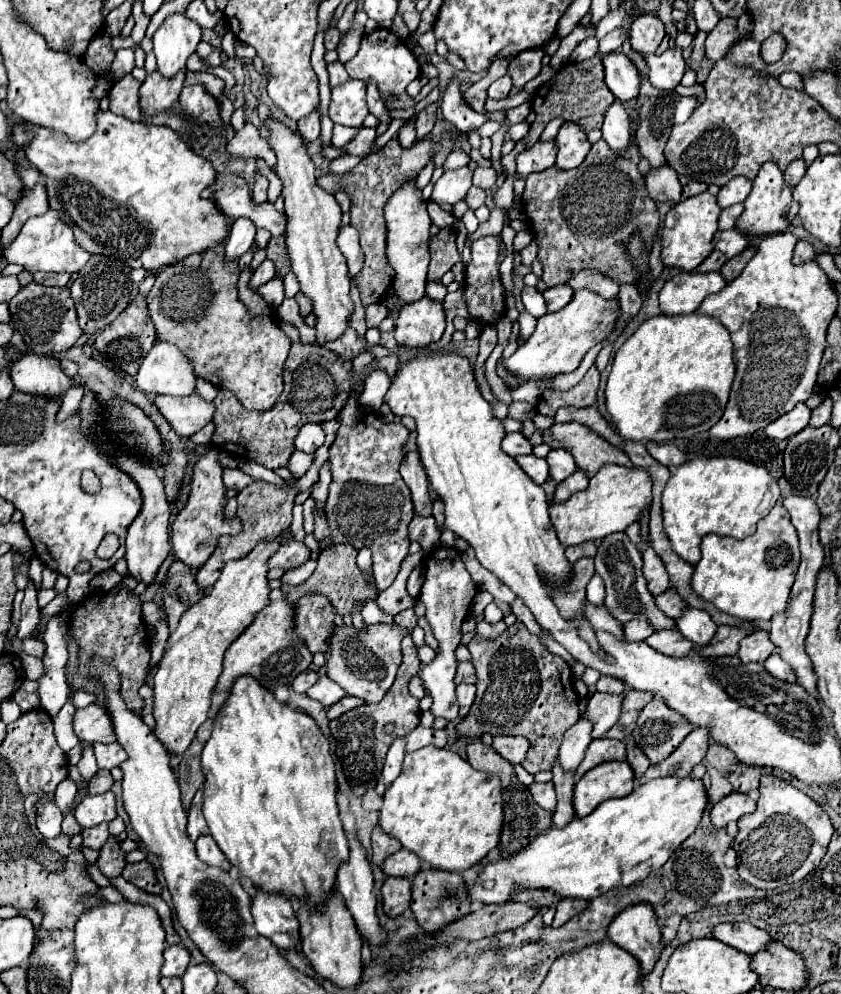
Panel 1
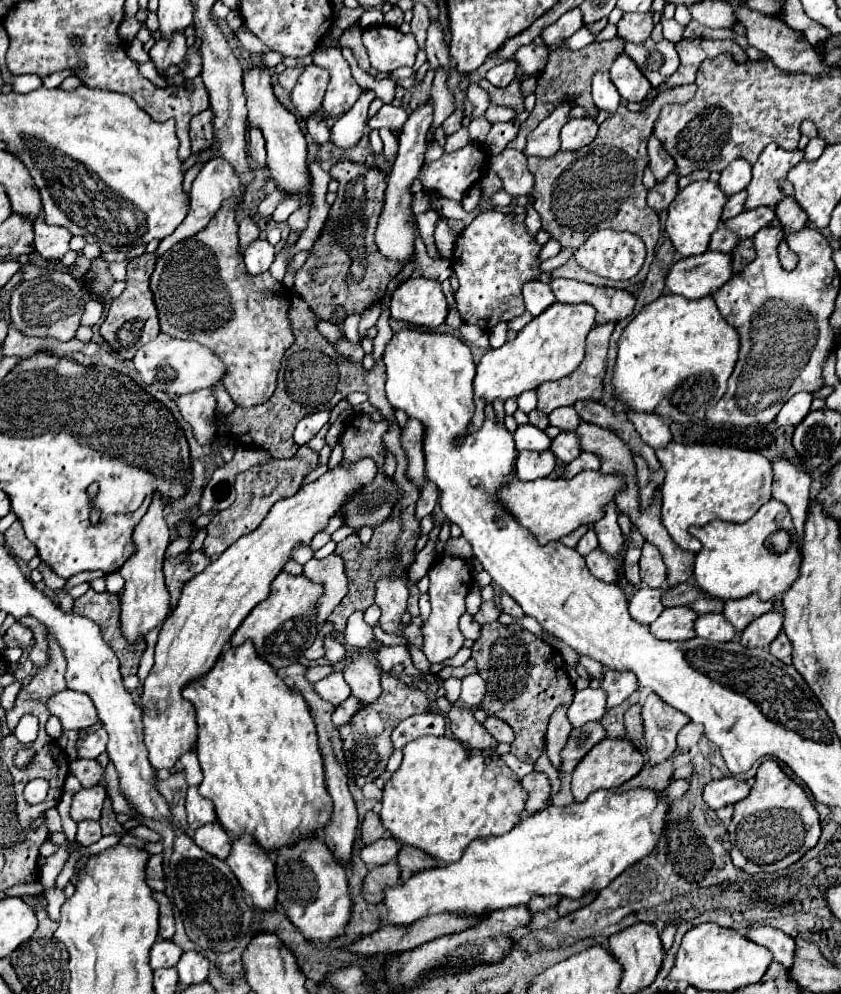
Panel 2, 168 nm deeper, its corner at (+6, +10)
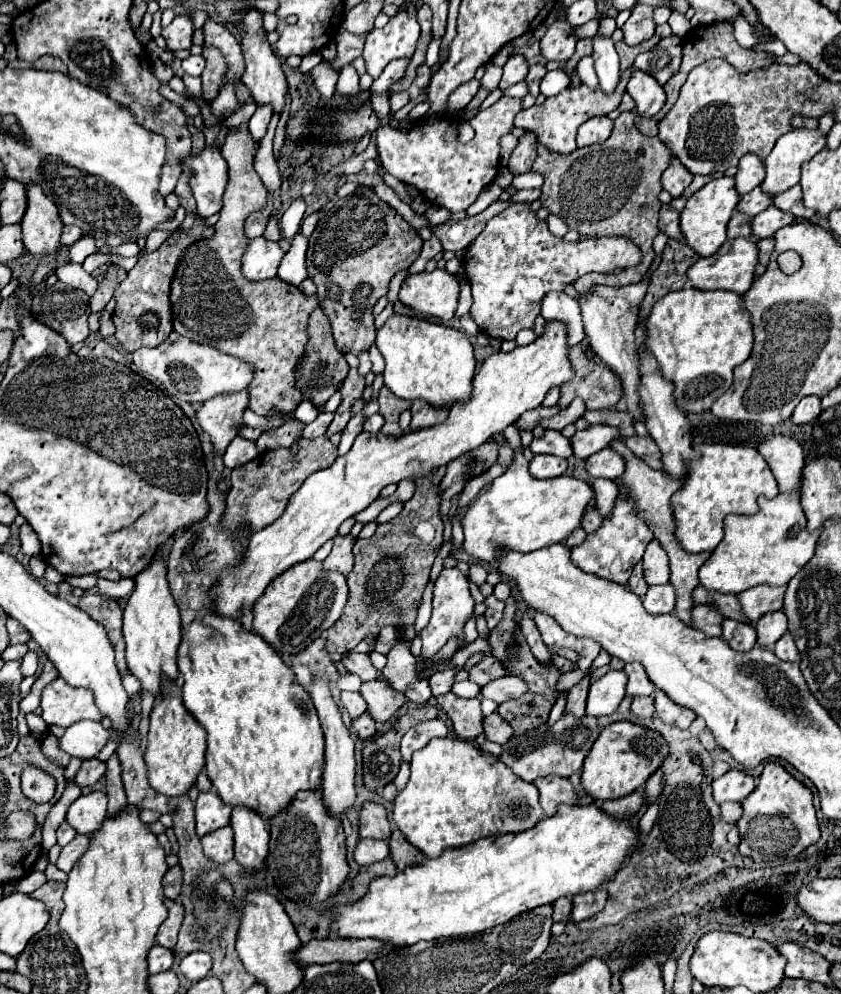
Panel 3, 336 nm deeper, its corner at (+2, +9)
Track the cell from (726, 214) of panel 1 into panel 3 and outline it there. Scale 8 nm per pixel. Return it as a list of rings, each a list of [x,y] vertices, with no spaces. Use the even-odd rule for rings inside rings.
[[[755,187],[753,191],[741,195],[741,199],[739,199],[739,203],[737,203],[737,211],[739,211],[739,213],[745,213],[745,215],[749,215],[749,217],[755,217],[755,215],[759,215],[761,211],[765,211],[765,209],[771,205],[771,201],[773,201],[773,199],[771,199],[767,193],[763,193],[761,187]]]

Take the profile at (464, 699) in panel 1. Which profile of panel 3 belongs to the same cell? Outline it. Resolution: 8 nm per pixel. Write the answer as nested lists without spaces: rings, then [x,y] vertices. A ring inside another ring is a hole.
[[[499,677],[499,679],[493,679],[491,683],[487,683],[485,687],[481,687],[481,697],[485,699],[491,699],[495,701],[497,705],[501,705],[503,701],[509,701],[509,699],[515,699],[519,695],[523,695],[527,691],[527,685],[523,681],[519,681],[519,677]]]

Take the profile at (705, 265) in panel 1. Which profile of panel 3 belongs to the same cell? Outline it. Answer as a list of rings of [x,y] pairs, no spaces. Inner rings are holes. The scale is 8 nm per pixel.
[[[733,213],[729,225],[727,225],[727,239],[737,239],[737,237],[749,237],[751,235],[751,217],[749,215],[739,215]]]

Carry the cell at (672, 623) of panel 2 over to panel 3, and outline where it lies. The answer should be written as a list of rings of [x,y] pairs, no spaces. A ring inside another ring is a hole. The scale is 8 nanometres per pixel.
[[[695,605],[691,609],[691,627],[699,629],[707,637],[719,637],[719,621],[723,621],[723,615],[719,615],[713,607]]]

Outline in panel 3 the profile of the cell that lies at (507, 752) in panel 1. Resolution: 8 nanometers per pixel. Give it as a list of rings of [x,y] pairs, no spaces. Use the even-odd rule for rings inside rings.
[[[491,713],[489,717],[483,719],[483,727],[485,727],[485,737],[493,743],[499,743],[499,745],[505,745],[511,737],[513,737],[513,731],[511,731],[511,725],[497,713]]]

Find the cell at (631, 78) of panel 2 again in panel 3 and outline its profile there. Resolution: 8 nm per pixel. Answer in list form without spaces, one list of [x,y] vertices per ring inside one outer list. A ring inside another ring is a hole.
[[[633,69],[627,83],[627,93],[633,97],[637,105],[637,113],[645,117],[653,117],[665,103],[663,87],[651,75],[639,69]]]

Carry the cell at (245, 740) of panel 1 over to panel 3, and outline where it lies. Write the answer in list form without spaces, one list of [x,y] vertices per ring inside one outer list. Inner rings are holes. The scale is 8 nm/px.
[[[207,613],[197,617],[188,627],[183,627],[182,637],[177,651],[177,667],[183,675],[183,703],[207,731],[205,771],[217,789],[217,795],[227,805],[235,807],[231,815],[231,827],[235,833],[235,861],[243,869],[259,871],[269,851],[269,831],[263,819],[273,819],[287,809],[297,791],[315,791],[321,787],[325,755],[317,711],[311,697],[301,689],[293,671],[283,663],[275,649],[265,643],[263,637],[243,631],[239,621]]]

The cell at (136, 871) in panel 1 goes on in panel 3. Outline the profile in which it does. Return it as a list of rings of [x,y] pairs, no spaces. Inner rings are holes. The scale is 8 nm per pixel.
[[[175,865],[175,867],[169,867],[167,873],[163,875],[163,893],[165,897],[175,899],[179,891],[181,891],[181,867]]]

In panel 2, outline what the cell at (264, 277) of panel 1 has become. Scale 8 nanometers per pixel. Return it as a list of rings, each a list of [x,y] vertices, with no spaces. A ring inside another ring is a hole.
[[[253,240],[245,250],[245,266],[249,274],[263,274],[275,260],[275,248],[267,240]]]

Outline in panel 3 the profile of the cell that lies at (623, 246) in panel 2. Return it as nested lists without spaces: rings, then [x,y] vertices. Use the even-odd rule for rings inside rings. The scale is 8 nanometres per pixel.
[[[513,203],[499,215],[487,221],[485,229],[477,235],[477,239],[465,249],[463,263],[465,275],[473,291],[473,305],[471,317],[479,325],[479,329],[495,339],[515,339],[521,329],[531,329],[535,317],[539,315],[539,303],[547,291],[563,291],[565,285],[577,281],[581,275],[591,271],[621,271],[621,269],[635,269],[641,263],[641,249],[631,239],[623,235],[611,237],[597,237],[587,241],[563,243],[563,239],[553,237],[547,229],[545,221],[537,221],[535,213],[529,209],[527,203]]]

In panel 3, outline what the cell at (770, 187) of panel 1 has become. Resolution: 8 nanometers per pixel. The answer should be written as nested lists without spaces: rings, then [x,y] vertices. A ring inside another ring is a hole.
[[[795,129],[777,139],[771,155],[765,163],[765,179],[761,183],[763,193],[775,197],[799,183],[799,169],[803,161],[809,161],[825,147],[825,135],[819,131]]]

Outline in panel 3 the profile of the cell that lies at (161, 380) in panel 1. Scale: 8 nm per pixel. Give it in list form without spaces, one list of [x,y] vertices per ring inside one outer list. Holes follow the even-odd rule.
[[[171,333],[161,345],[157,347],[141,347],[133,353],[133,367],[135,371],[167,393],[171,399],[181,399],[187,403],[203,403],[219,393],[233,393],[243,391],[247,383],[251,383],[253,367],[243,363],[231,355],[225,355],[213,347],[189,341],[177,333]]]

